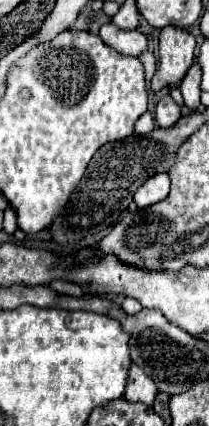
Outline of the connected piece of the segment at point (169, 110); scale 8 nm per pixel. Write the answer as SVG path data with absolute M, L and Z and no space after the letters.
M164 96L158 104L156 104L156 122L160 128L170 128L174 126L174 122L178 122L178 118L182 116L180 112L180 106L170 98L170 96Z

